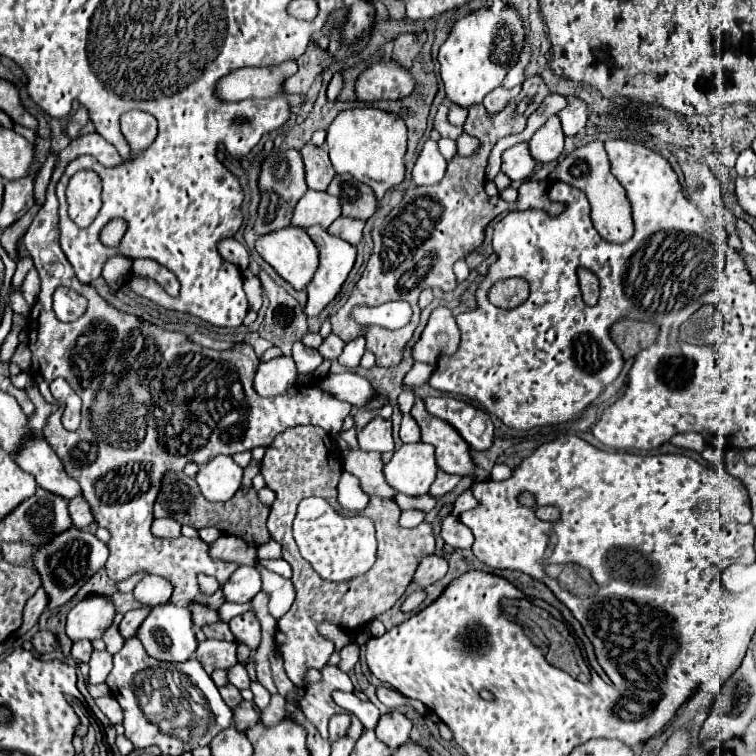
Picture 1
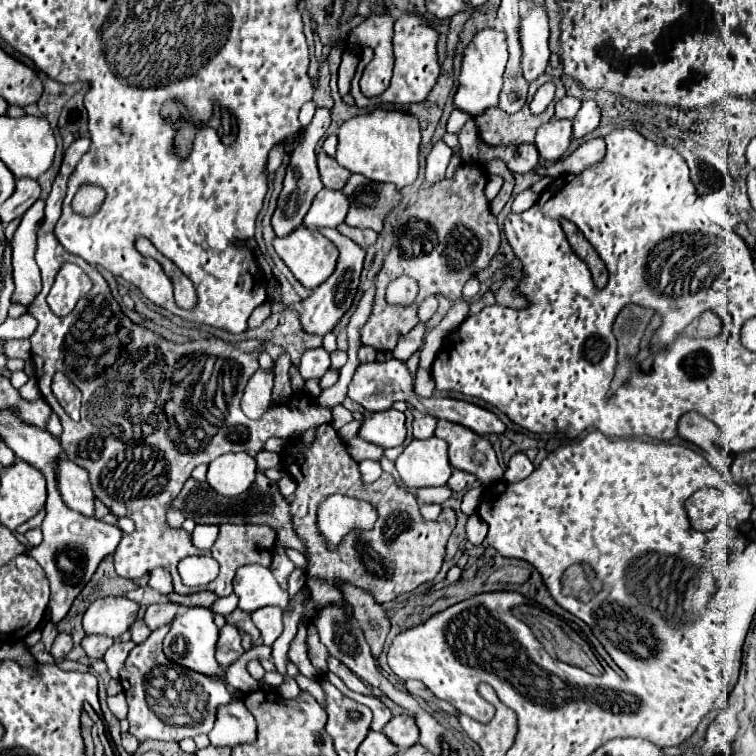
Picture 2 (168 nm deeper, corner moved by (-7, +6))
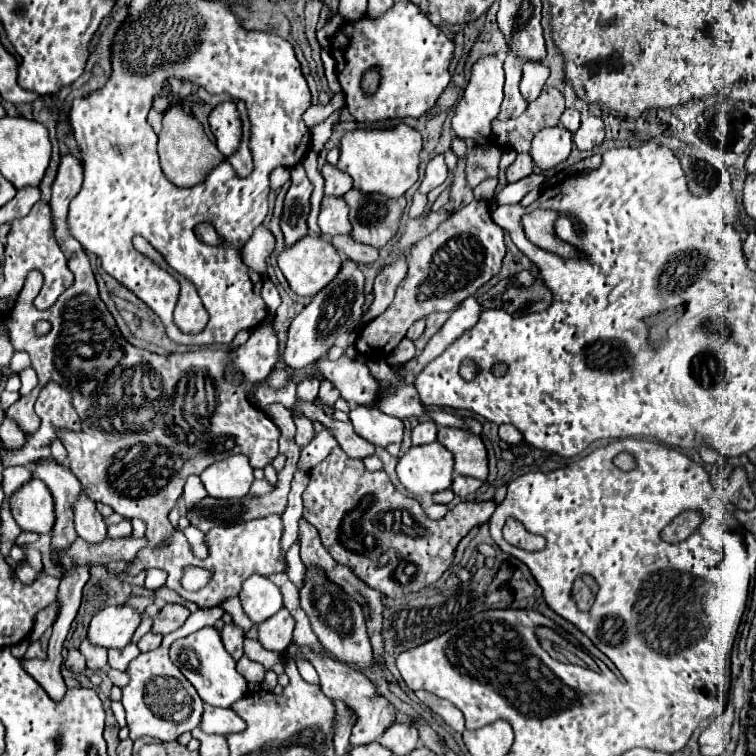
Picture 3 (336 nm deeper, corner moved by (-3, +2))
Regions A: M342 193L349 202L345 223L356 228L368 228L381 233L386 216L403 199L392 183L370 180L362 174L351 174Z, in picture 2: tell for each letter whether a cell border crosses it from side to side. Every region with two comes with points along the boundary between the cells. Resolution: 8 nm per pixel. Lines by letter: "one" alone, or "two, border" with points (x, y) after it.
A: one

